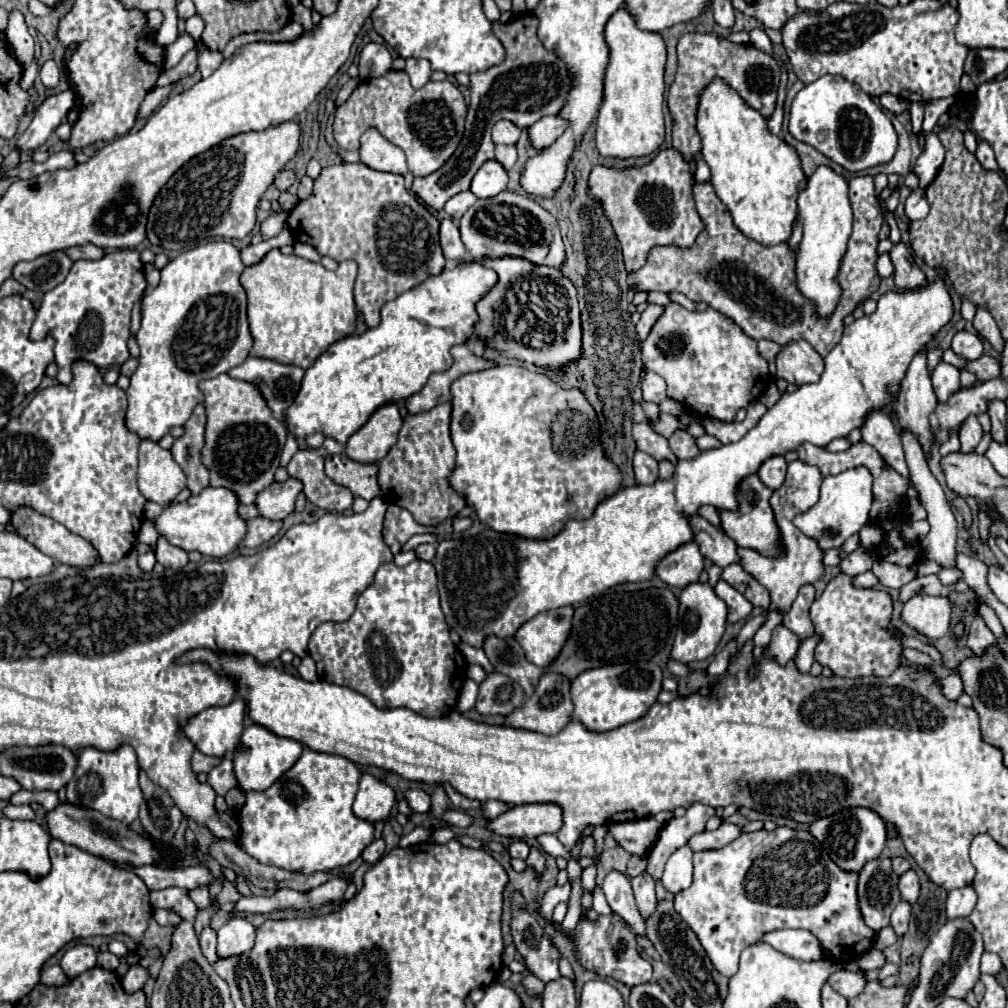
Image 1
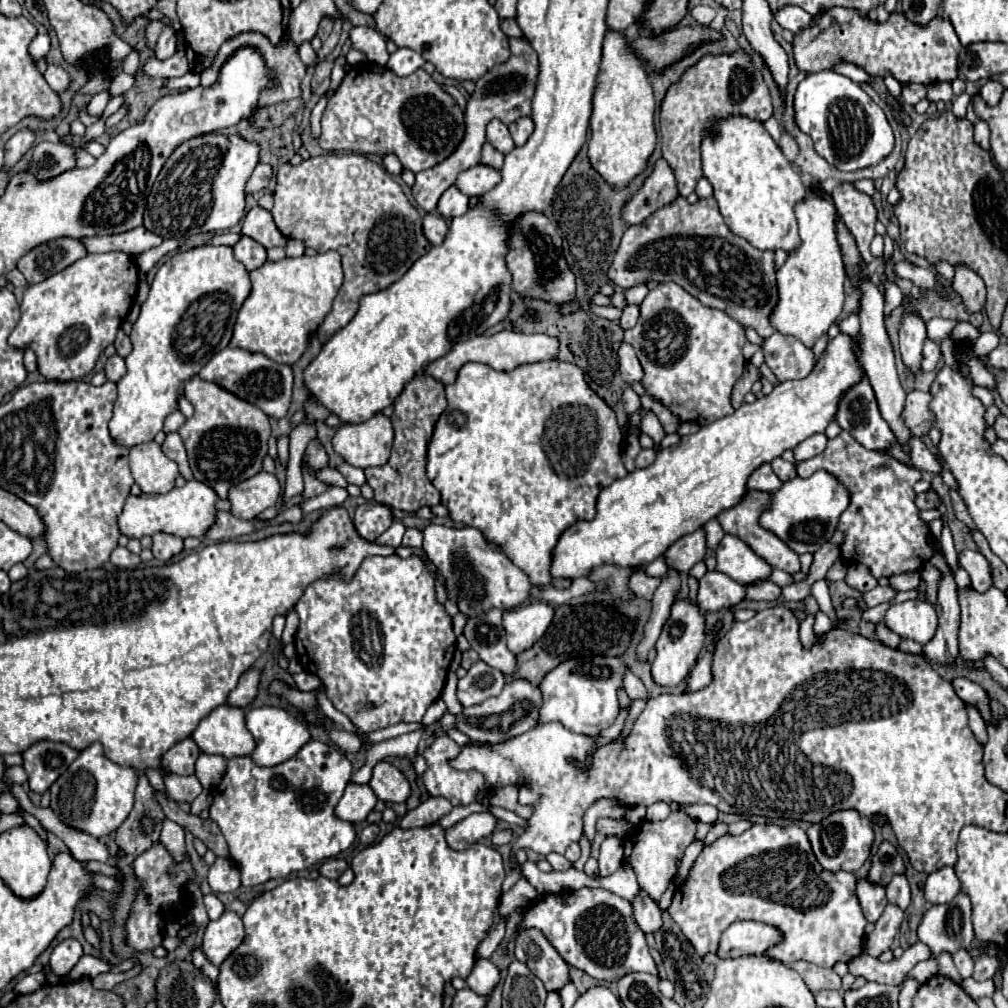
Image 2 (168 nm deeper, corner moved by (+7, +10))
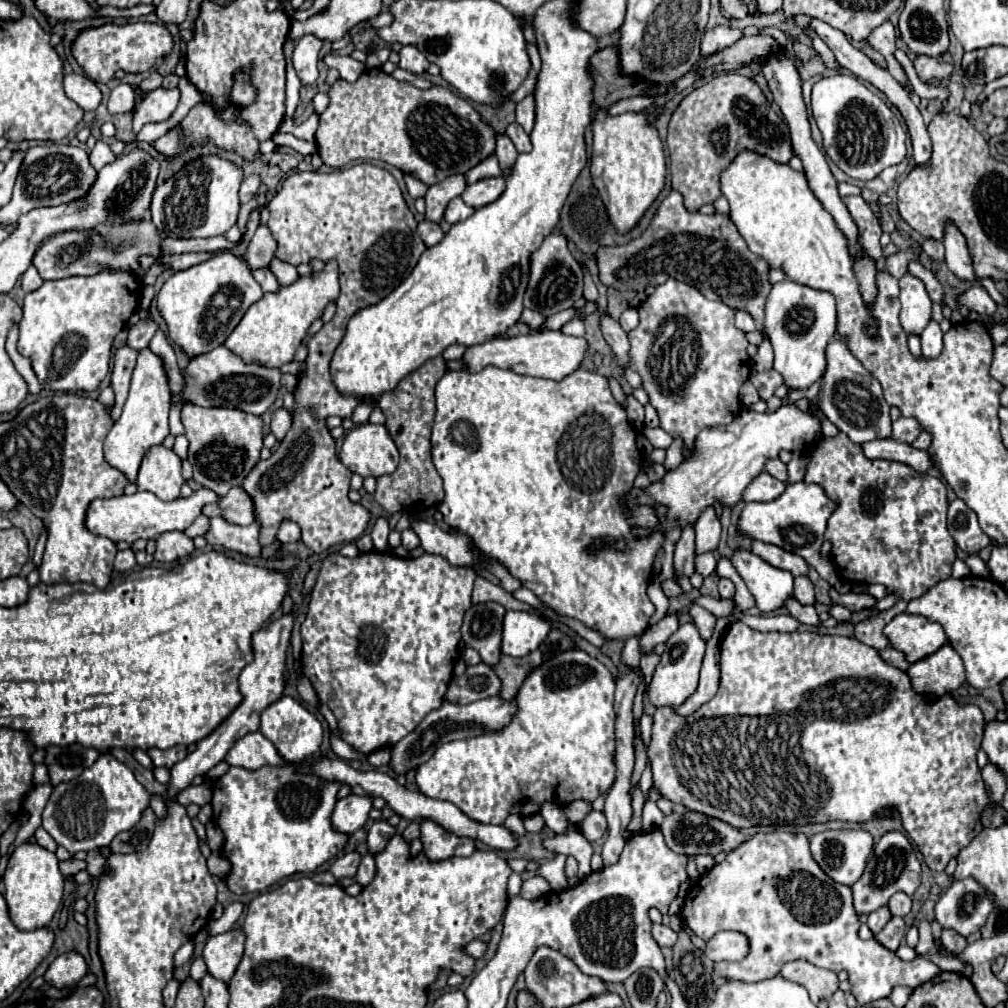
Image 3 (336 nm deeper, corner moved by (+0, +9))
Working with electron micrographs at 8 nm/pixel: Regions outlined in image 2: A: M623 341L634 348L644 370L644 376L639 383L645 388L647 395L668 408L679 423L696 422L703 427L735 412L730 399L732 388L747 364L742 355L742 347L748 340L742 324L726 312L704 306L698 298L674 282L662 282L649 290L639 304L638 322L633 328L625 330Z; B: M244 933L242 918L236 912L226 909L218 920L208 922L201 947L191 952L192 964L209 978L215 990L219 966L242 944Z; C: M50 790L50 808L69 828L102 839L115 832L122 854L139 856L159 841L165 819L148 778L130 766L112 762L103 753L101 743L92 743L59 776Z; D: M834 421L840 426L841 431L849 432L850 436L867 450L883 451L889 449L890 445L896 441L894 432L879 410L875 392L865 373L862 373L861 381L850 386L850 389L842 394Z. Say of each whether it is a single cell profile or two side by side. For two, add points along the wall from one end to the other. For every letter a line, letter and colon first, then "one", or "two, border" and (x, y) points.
A: one
B: two, border (200, 947), (205, 957), (218, 967)
C: two, border (139, 772), (134, 790), (133, 805), (128, 815), (115, 831)
D: one

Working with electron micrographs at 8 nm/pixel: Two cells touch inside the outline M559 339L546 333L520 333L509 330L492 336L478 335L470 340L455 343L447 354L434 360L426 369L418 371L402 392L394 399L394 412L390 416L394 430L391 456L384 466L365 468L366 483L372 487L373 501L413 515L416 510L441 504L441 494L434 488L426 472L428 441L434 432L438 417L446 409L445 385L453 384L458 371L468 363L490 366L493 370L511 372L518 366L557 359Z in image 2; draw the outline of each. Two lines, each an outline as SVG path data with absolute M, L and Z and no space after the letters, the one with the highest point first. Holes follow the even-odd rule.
M509 330L496 332L492 336L478 335L470 340L455 343L447 354L426 366L425 372L442 384L450 385L456 381L458 371L468 363L490 366L493 370L511 372L518 366L557 359L560 350L559 339L546 333L520 333Z
M425 369L418 371L394 399L390 416L394 430L391 456L384 466L365 468L366 483L372 487L373 501L413 515L416 510L441 504L441 494L434 488L426 472L428 441L438 417L446 409L445 384L430 376Z

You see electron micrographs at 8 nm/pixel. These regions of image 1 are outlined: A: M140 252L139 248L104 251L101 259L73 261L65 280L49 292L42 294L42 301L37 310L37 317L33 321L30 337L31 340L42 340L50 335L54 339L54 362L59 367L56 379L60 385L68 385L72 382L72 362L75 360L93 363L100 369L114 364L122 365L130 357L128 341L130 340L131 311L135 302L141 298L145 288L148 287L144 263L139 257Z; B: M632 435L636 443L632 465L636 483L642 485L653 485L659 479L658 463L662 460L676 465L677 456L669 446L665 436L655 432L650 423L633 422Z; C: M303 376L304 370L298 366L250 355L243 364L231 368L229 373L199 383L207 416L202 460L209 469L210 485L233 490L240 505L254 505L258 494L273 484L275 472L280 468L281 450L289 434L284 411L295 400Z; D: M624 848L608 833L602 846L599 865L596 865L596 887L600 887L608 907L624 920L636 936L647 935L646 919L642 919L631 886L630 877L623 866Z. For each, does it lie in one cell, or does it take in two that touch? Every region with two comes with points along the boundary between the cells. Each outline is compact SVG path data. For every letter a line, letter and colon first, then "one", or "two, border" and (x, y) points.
A: one
B: two, border (636, 449), (646, 451), (658, 462)
C: two, border (228, 375), (253, 382), (272, 413), (284, 422)
D: two, border (625, 875), (612, 870), (603, 879), (601, 887)

